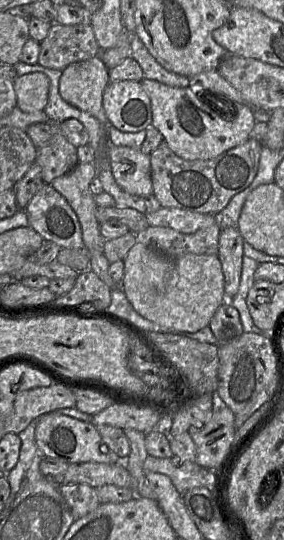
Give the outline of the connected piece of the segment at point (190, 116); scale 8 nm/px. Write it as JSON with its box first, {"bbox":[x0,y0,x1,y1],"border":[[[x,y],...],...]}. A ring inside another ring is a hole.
{"bbox":[141,79,256,160],"border":[[[143,79],[141,84],[151,100],[151,126],[163,135],[169,148],[184,160],[213,159],[251,138],[256,121],[254,110],[247,104],[235,104],[226,96],[208,91],[201,92],[205,100],[201,102],[189,86],[171,87],[150,79]],[[220,103],[227,106],[223,108],[225,113],[216,109]]]}

